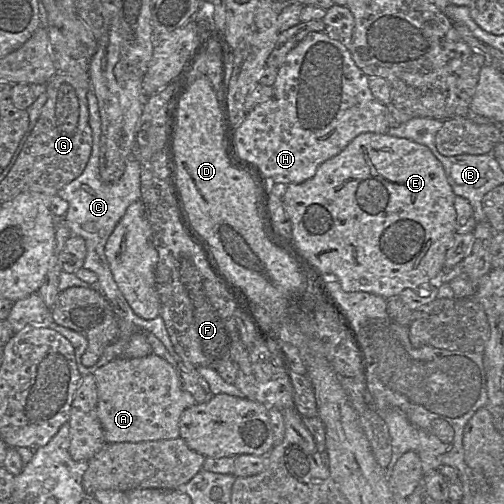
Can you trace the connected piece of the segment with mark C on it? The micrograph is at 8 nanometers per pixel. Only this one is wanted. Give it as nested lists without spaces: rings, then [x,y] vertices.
[[[91,84],[87,94],[87,103],[89,110],[89,125],[92,129],[93,137],[92,151],[88,163],[81,175],[66,184],[57,192],[57,195],[69,204],[68,211],[63,218],[64,224],[70,228],[72,235],[82,237],[85,240],[87,255],[83,268],[91,270],[98,275],[97,290],[100,291],[110,303],[113,312],[118,319],[134,324],[141,332],[149,332],[155,335],[164,344],[174,359],[180,360],[174,351],[164,320],[160,316],[152,320],[145,320],[134,313],[119,290],[105,256],[105,244],[109,236],[124,216],[127,208],[141,198],[141,165],[136,159],[130,159],[126,164],[123,175],[116,183],[105,183],[102,181],[99,172],[101,116],[98,100],[91,90]]]

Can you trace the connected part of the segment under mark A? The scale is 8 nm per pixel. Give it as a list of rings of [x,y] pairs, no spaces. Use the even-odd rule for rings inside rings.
[[[155,354],[142,358],[116,358],[93,375],[98,396],[97,416],[106,443],[176,439],[182,413],[195,404],[193,396],[181,388],[173,366]]]

